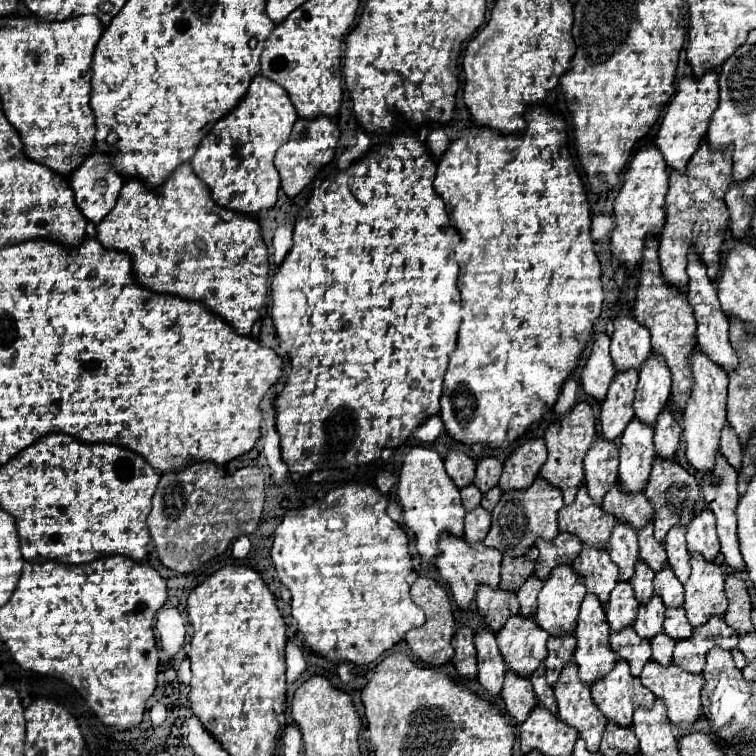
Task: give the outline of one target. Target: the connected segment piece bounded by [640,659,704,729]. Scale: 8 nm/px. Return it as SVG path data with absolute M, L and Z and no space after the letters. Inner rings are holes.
M652 659L642 669L640 681L658 699L664 701L668 709L668 719L672 723L680 723L682 729L688 729L702 713L700 707L700 689L704 685L702 675L690 675L688 671L682 671L682 667L674 663L670 663L670 667L662 667Z

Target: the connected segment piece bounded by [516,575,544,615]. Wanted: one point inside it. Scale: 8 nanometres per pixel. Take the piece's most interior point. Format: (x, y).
(527, 594)

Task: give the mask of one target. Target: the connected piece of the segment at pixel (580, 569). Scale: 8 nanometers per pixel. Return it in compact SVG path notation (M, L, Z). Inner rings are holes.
M584 543L572 567L586 579L584 583L588 591L594 593L602 603L606 603L610 591L618 583L618 567L612 563L608 551L602 551L598 547L586 547Z

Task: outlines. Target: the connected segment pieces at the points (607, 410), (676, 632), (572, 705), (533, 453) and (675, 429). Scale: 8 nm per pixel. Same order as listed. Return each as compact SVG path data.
M626 369L618 371L610 383L608 395L602 403L602 415L600 415L600 429L606 439L618 439L628 425L628 421L634 417L634 391L638 383L638 369Z
M666 607L666 619L664 619L664 633L672 639L686 639L692 633L692 627L686 619L684 607Z
M570 661L560 671L560 679L554 685L554 695L558 701L558 717L580 733L590 751L598 751L608 719L598 711L598 705L590 695L590 685L578 679L576 663Z
M542 437L524 441L518 445L512 455L504 461L504 469L500 475L500 489L526 489L532 485L536 475L540 473L542 463L546 461L546 443Z
M664 409L656 423L654 423L654 443L656 443L656 451L662 459L668 459L676 453L678 449L678 443L680 443L680 435L682 435L682 429L680 429L680 423L676 421L674 413L670 409Z

